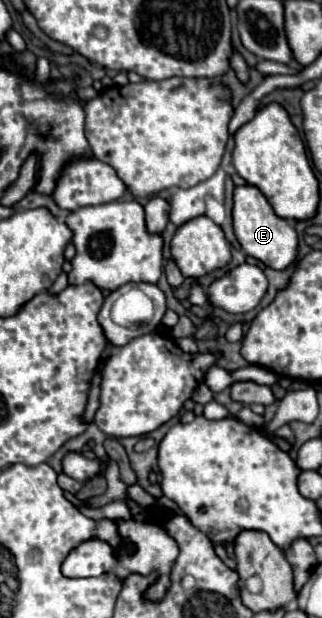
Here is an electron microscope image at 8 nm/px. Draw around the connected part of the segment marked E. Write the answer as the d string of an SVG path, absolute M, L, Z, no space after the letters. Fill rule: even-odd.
M252 185L236 187L234 191L234 233L242 251L272 269L286 269L298 255L298 233L294 225L274 213L268 199Z

